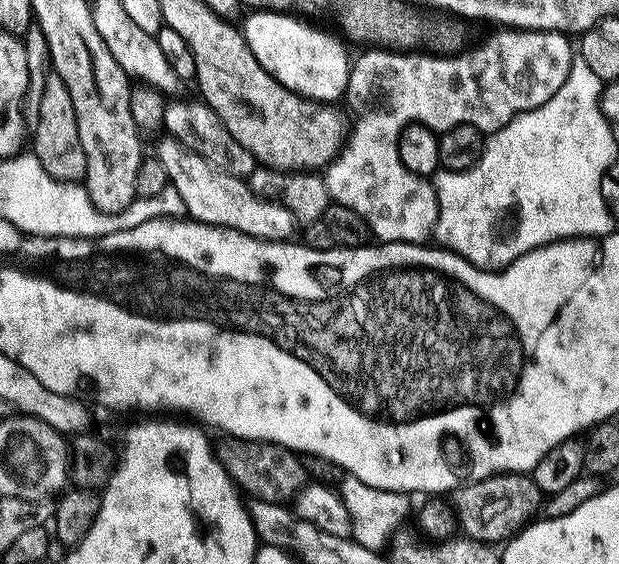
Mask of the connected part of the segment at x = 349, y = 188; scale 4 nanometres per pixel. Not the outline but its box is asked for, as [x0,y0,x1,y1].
[322,30,573,244]

